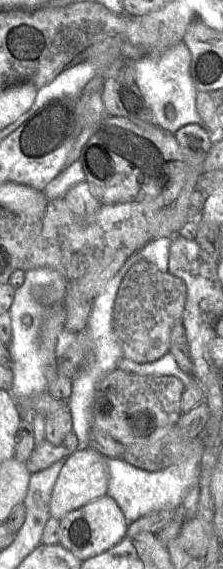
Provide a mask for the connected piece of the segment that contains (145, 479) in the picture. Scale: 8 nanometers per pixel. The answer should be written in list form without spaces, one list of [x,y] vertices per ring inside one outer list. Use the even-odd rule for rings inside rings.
[[[192,453],[180,463],[160,471],[137,468],[121,458],[107,458],[109,483],[107,494],[118,503],[128,524],[151,512],[182,505],[186,491],[194,484],[199,486],[199,453]]]

